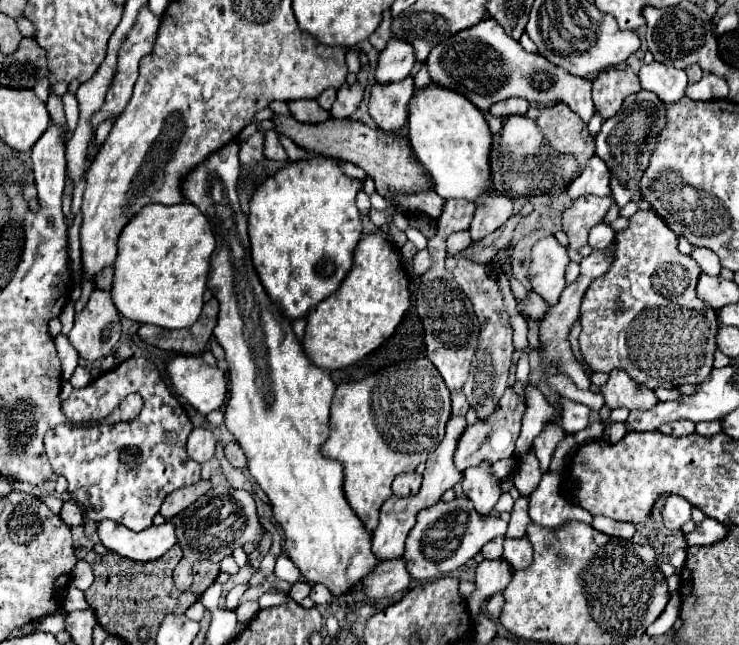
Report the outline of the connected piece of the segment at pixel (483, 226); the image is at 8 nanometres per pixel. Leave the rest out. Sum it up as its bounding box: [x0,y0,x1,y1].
[470,195,512,241]

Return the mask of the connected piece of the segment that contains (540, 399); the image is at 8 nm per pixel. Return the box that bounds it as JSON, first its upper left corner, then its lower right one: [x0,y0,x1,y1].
[514,383,558,455]

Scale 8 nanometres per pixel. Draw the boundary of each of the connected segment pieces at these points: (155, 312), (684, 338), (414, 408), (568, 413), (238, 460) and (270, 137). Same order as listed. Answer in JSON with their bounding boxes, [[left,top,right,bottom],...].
[[112,203,216,329],[580,211,720,389],[322,359,450,531],[558,396,590,435],[224,441,246,469],[264,131,288,161]]

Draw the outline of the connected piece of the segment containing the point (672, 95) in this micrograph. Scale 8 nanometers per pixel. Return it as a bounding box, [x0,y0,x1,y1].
[640,61,688,103]

